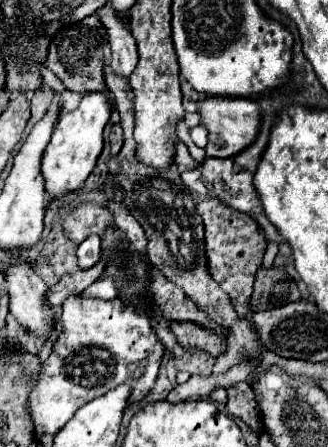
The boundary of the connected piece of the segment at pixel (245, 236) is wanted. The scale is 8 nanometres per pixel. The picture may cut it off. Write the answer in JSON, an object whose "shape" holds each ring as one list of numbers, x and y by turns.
{"shape":[[206,199,196,205,196,211,204,219,206,227,206,247,208,247,208,265,210,265,210,275,216,279,216,283,230,295,232,305,240,317,246,317,250,311,250,295,252,295,252,285,256,271,262,263,262,257,266,253,266,237,258,223,246,215,240,213,228,205,224,205,218,199]]}

